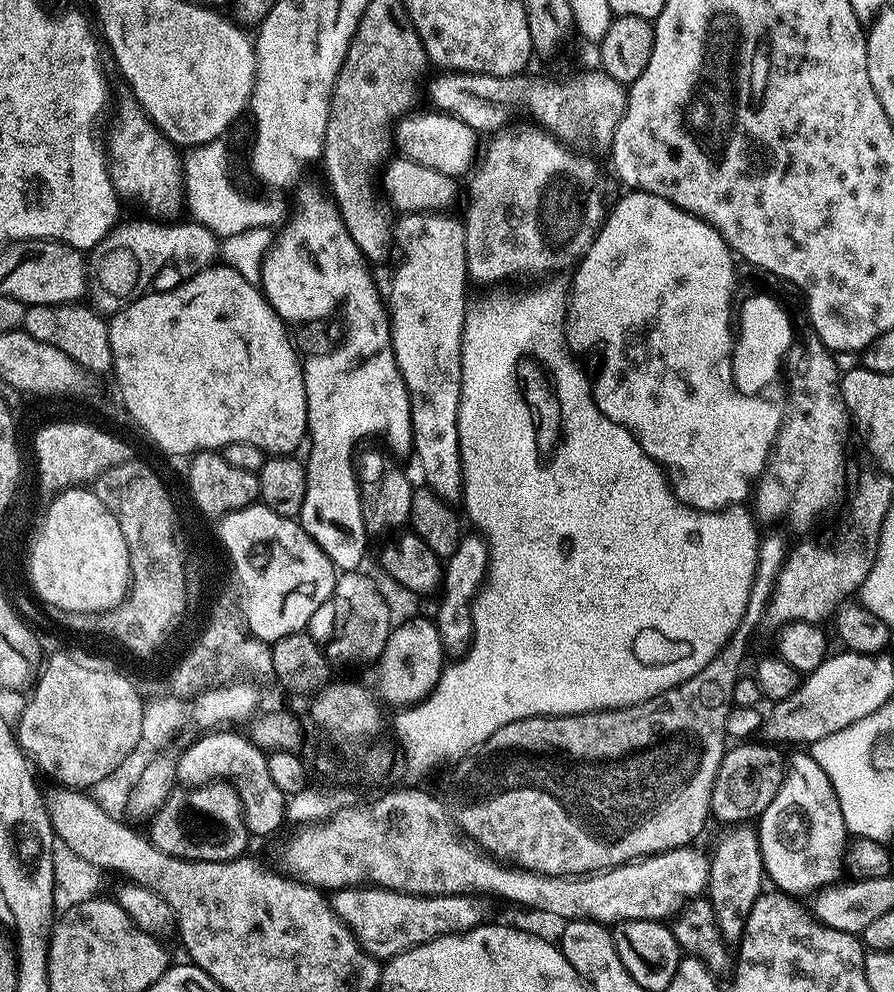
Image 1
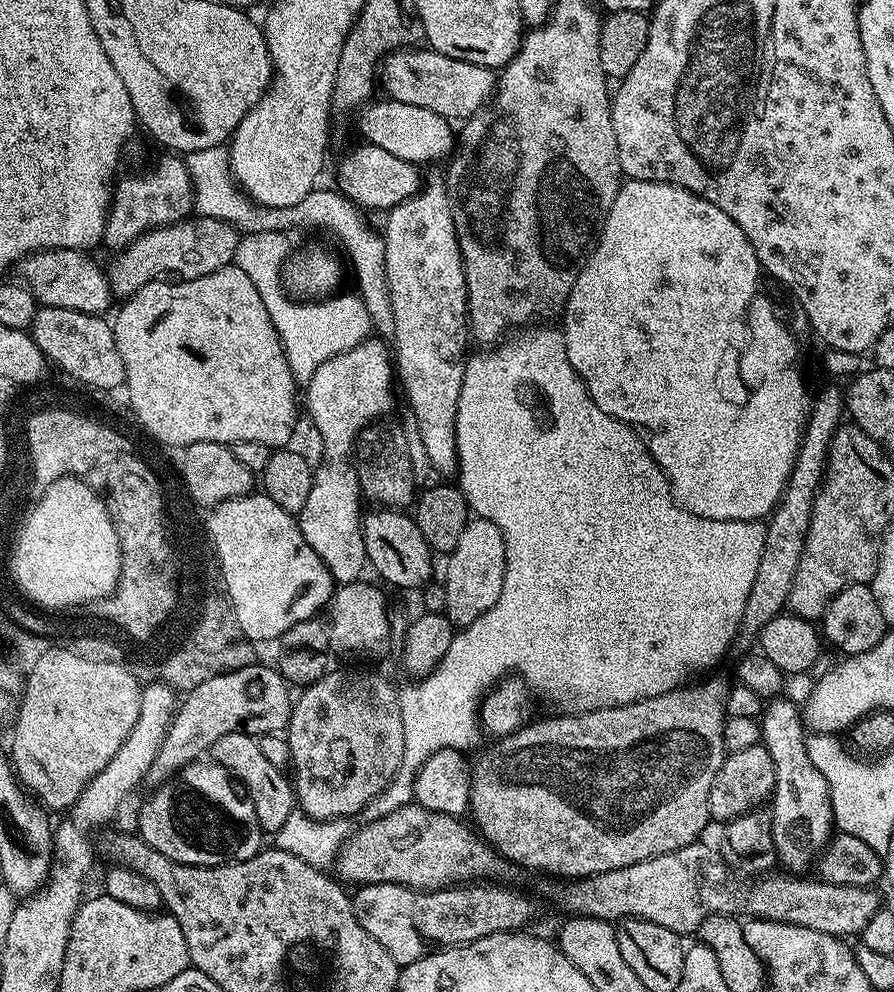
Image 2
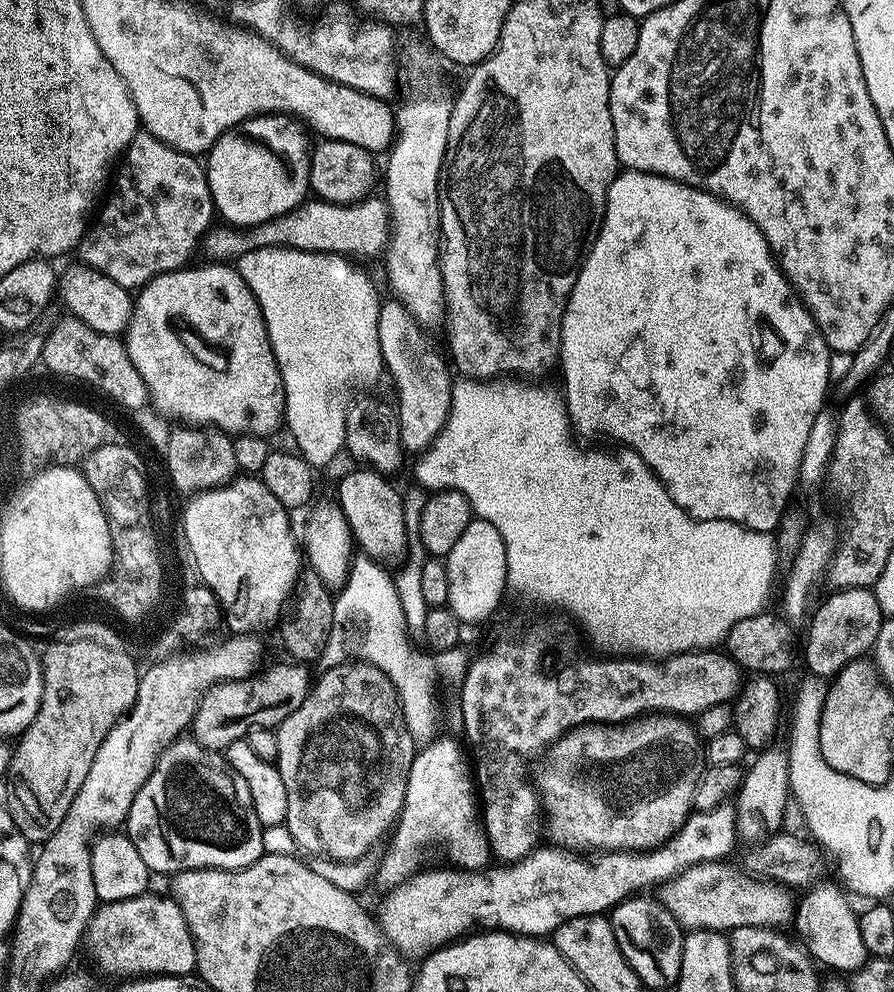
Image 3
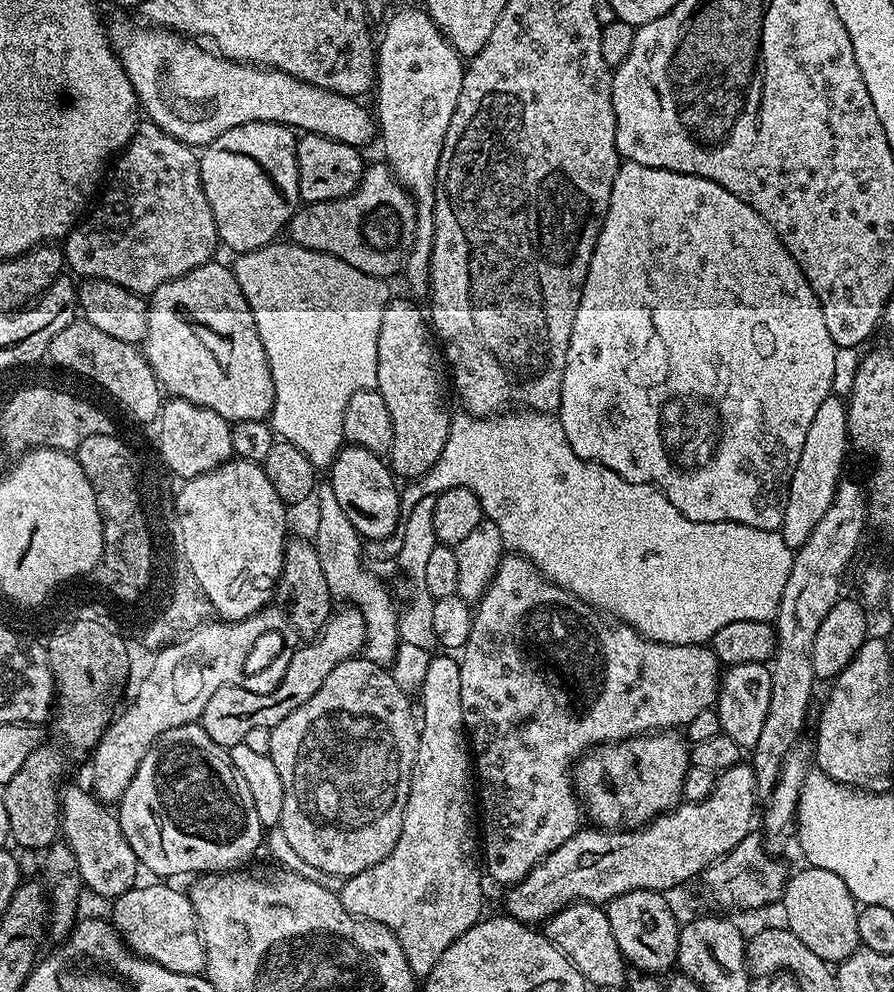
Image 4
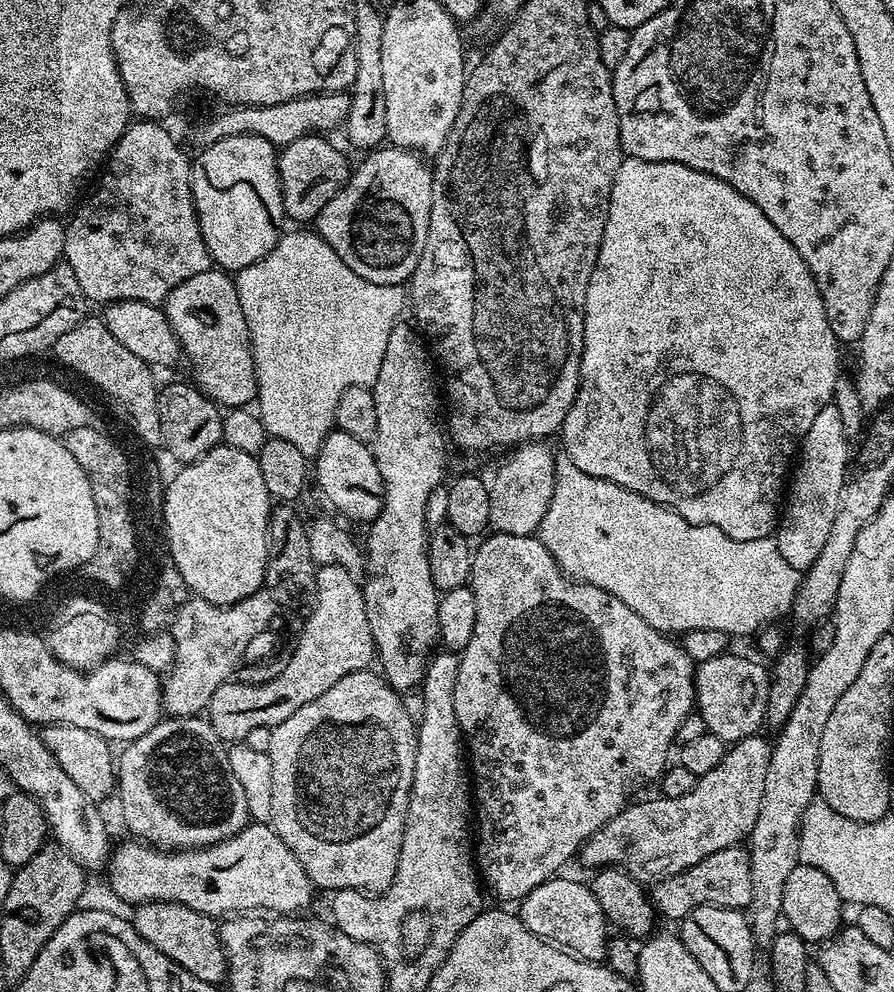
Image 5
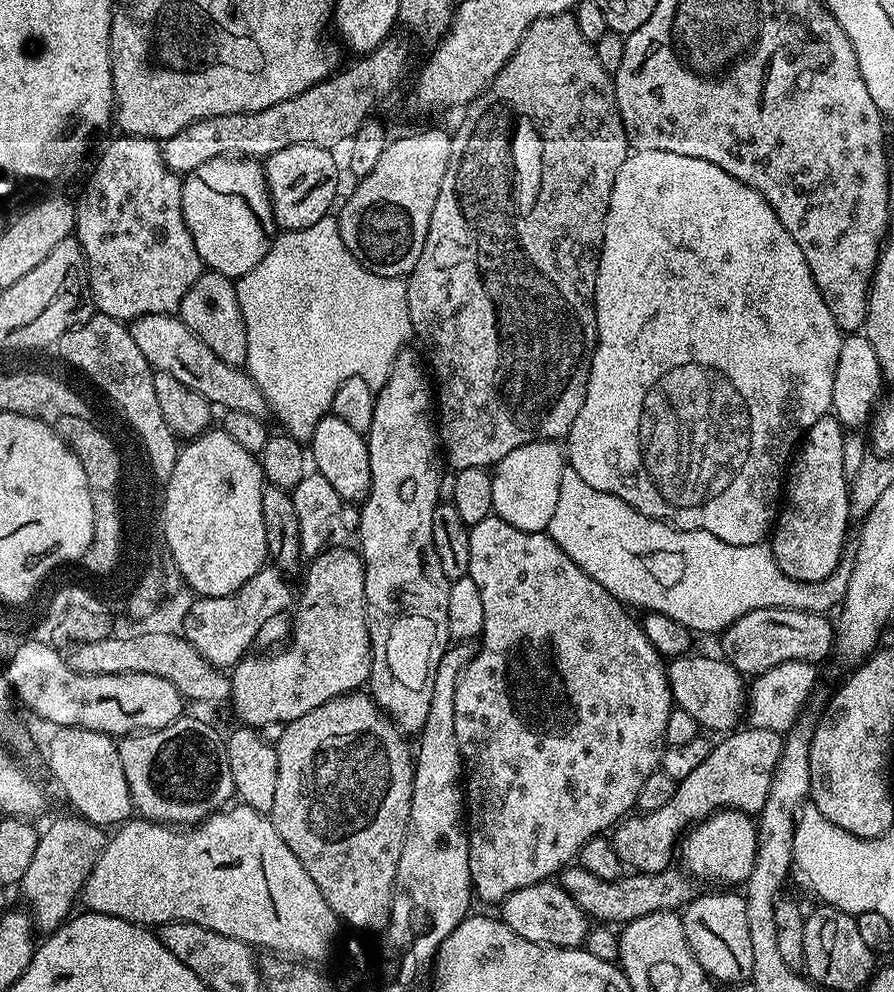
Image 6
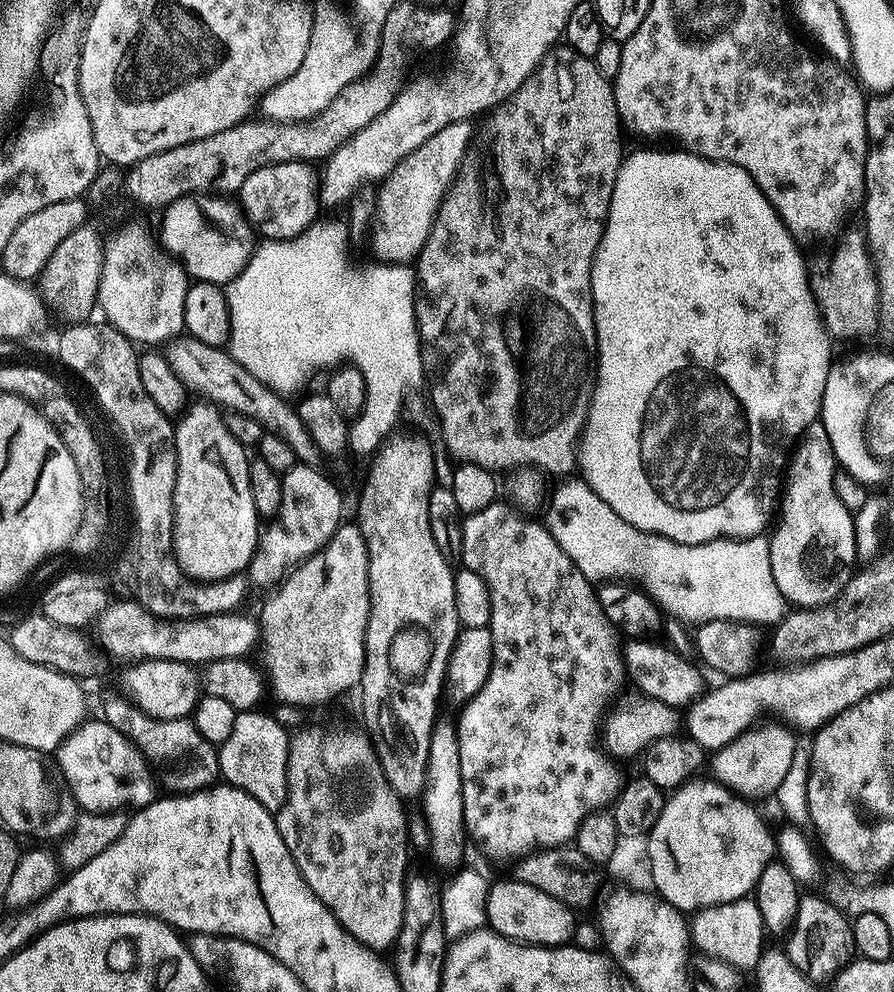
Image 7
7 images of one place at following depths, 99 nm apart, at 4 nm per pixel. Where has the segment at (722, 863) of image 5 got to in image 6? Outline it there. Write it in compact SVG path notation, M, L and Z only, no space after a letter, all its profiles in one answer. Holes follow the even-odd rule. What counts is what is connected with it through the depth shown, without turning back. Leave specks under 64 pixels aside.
M569 866L559 873L558 883L574 902L583 910L585 916L608 926L623 926L629 920L637 920L655 912L676 912L694 899L693 877L669 866L661 872L637 872L625 875L618 880L603 880L590 870L579 866Z

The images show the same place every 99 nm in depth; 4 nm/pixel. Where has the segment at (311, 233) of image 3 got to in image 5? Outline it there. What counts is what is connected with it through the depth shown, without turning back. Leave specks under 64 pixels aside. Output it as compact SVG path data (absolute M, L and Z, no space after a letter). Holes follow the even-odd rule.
M381 146L351 169L347 182L314 221L314 231L366 282L403 285L426 246L432 201L432 168L419 152Z

